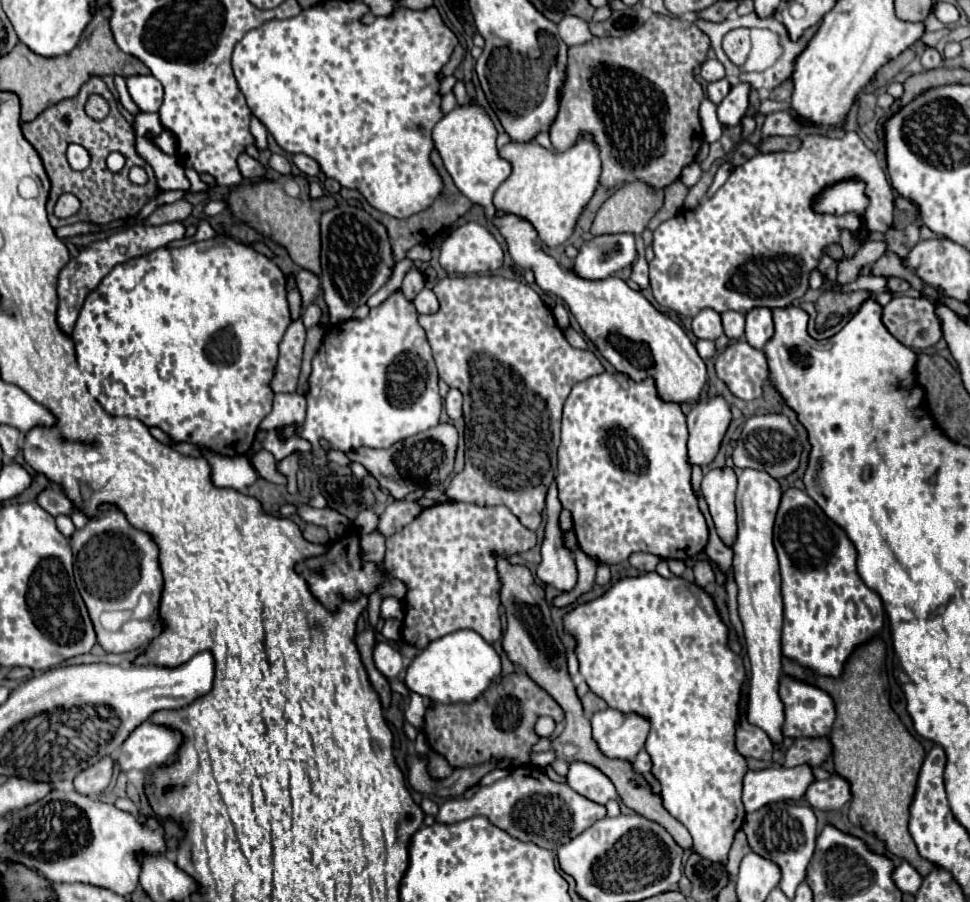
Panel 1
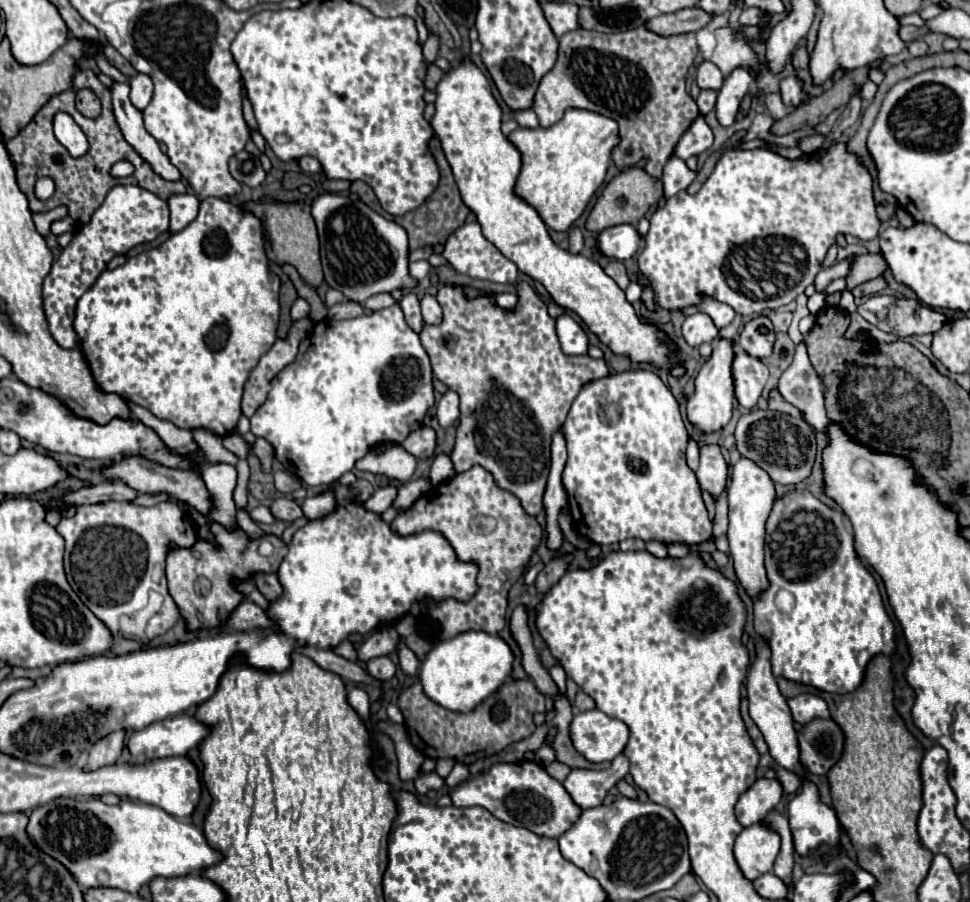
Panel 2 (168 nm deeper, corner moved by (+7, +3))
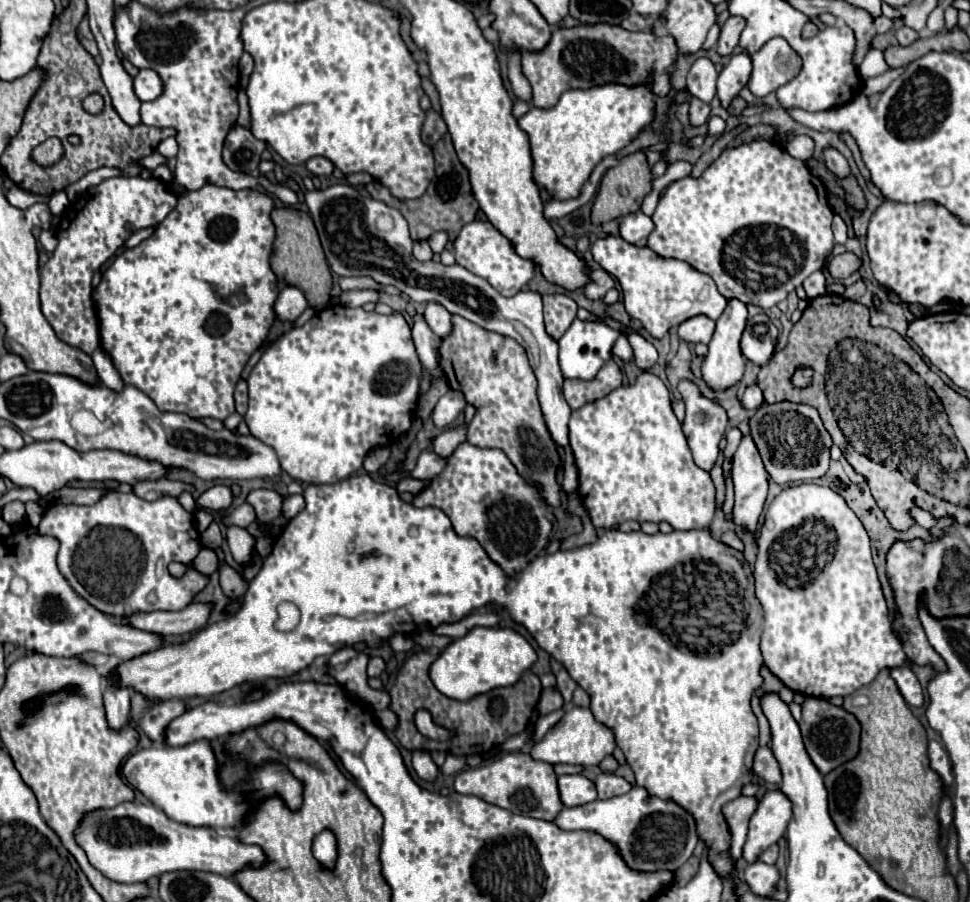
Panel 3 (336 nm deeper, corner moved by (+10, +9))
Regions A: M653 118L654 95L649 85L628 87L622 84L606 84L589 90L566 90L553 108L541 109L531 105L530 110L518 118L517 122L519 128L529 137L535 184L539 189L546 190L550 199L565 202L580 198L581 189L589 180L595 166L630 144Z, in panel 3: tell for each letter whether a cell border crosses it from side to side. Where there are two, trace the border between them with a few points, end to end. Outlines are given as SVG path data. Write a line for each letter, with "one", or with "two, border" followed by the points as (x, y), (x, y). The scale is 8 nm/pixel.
A: one

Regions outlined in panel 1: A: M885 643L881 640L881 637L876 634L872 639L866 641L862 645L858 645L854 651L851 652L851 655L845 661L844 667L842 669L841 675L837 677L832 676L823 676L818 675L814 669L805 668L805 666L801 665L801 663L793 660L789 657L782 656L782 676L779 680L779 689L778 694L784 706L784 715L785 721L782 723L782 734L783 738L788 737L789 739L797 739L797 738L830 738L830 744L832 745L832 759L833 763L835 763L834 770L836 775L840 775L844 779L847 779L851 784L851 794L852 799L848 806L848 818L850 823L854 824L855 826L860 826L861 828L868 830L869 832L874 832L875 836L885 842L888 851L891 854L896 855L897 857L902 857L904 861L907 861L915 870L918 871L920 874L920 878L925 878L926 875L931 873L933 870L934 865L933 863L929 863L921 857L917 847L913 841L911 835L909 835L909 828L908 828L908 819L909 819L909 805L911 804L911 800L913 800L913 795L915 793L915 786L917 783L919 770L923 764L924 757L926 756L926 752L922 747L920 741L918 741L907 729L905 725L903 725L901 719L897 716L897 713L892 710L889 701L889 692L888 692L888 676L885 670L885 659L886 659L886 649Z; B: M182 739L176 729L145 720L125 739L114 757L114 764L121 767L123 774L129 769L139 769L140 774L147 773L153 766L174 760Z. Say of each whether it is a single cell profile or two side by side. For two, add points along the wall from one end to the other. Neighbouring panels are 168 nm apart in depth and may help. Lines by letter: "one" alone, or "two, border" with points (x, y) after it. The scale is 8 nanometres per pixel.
A: two, border (783, 673), (822, 688), (832, 699), (835, 706), (835, 717), (829, 736)
B: one

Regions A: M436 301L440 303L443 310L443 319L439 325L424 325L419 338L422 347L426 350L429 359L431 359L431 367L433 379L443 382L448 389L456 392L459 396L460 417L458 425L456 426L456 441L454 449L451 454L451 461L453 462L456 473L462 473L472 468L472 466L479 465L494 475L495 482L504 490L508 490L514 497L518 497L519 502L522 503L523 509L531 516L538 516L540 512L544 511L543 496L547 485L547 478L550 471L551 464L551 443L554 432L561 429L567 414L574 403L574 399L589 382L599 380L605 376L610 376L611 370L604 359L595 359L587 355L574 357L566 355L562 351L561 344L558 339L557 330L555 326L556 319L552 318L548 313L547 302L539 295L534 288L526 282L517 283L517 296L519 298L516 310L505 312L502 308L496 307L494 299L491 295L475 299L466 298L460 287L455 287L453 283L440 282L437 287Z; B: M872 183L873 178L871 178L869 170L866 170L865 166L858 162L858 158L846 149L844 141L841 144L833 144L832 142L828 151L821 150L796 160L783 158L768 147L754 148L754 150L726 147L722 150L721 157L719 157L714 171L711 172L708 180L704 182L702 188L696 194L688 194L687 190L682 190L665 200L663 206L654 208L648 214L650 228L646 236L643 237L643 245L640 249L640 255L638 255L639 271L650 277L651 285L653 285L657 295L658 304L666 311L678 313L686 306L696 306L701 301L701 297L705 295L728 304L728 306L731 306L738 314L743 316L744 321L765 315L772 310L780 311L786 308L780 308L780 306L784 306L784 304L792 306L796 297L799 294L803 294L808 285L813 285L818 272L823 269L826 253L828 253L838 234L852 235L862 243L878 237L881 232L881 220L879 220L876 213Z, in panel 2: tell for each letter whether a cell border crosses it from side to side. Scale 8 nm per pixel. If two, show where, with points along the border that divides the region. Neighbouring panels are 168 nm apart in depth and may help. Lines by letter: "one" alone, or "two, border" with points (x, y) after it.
A: one
B: one

